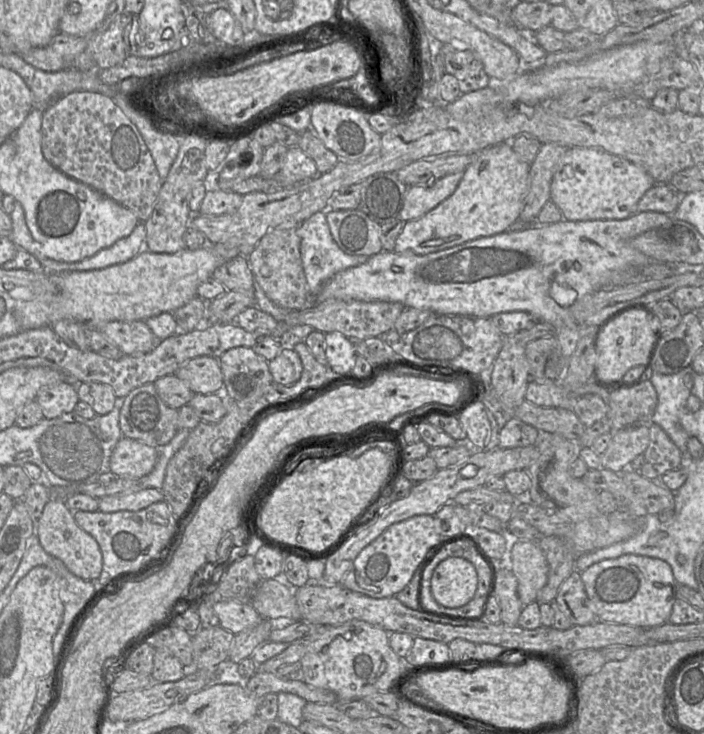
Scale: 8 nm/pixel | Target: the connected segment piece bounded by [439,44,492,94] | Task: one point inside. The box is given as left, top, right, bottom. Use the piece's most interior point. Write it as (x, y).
(463, 65)

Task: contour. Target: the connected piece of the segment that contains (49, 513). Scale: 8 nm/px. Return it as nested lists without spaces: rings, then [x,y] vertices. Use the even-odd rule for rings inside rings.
[[[53,498],[45,505],[40,518],[36,521],[36,534],[46,553],[61,560],[75,576],[92,581],[98,579],[102,571],[102,553],[97,541],[74,520],[63,499]]]

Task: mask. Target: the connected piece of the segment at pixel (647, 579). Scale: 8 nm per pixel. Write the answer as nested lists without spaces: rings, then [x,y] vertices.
[[[634,554],[594,563],[581,572],[581,579],[599,621],[645,629],[668,622],[678,586],[667,562]]]

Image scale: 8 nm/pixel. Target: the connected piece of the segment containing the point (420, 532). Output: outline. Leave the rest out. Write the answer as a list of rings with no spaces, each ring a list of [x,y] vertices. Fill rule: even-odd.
[[[417,515],[395,523],[359,553],[341,584],[373,598],[394,596],[411,581],[427,551],[442,538],[435,515]]]

